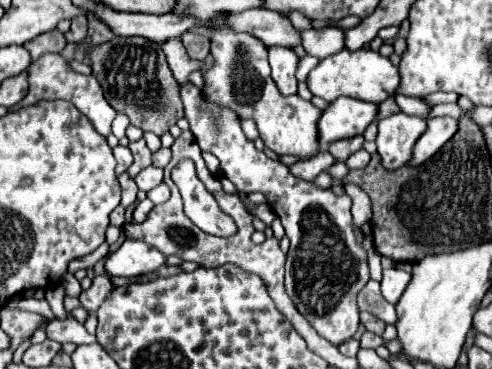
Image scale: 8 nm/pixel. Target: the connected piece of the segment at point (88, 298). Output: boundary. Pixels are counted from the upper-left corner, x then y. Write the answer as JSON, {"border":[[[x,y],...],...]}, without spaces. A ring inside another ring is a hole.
{"border":[[[110,274],[94,276],[92,286],[80,294],[82,308],[86,308],[88,312],[96,312],[98,306],[110,296],[112,290],[114,290],[114,284],[112,284],[112,280],[110,280]]]}

